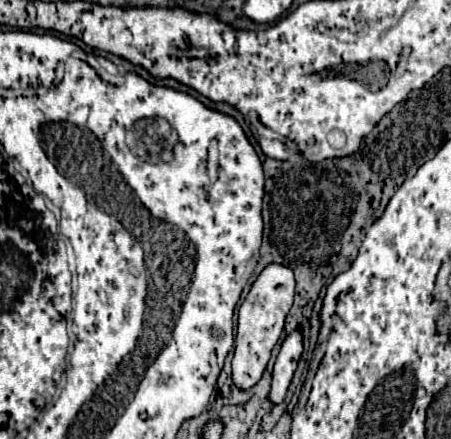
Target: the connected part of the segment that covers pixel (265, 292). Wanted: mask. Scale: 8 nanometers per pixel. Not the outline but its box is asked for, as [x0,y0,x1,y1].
[233,264,295,390]

